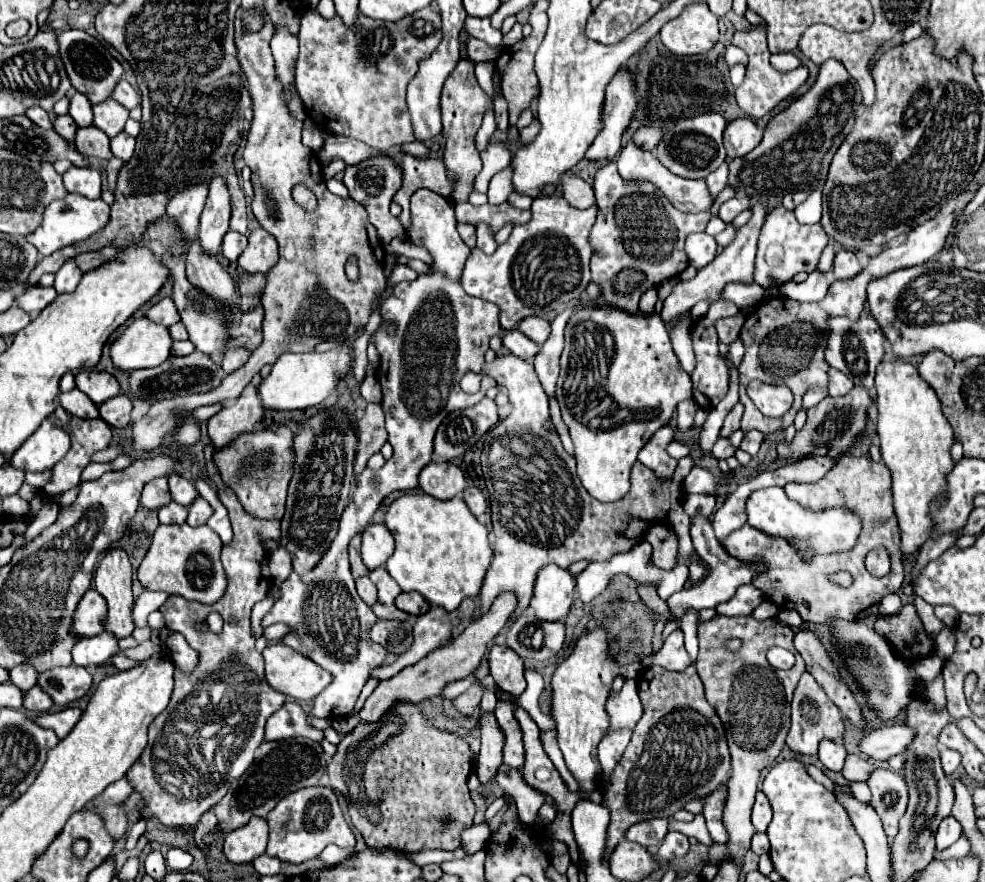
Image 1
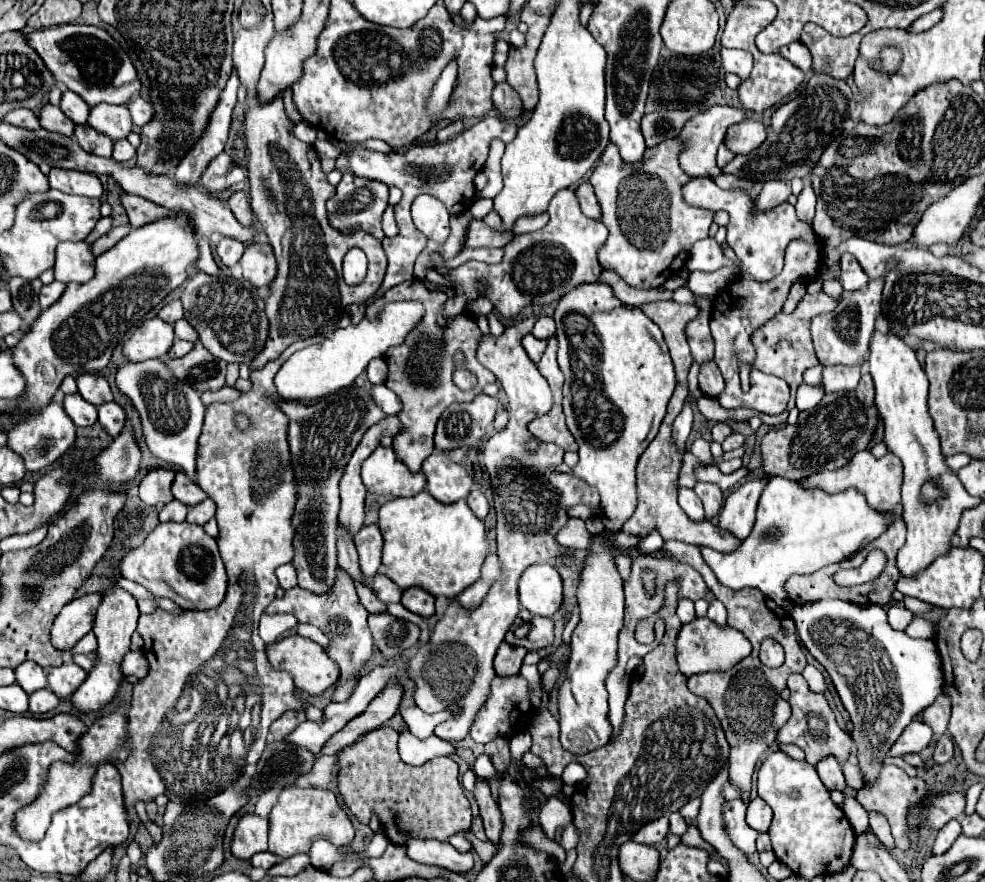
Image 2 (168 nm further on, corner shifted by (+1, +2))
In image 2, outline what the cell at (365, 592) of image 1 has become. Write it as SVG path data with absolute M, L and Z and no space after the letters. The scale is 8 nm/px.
M339 533L339 539L337 539L337 557L339 557L339 567L341 569L345 569L357 583L365 583L365 575L359 573L355 545L353 545L351 537L347 537L345 533Z

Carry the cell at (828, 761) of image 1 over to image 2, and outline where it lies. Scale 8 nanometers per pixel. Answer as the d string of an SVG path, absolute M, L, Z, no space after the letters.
M827 755L827 759L821 759L817 763L817 773L827 789L839 789L839 791L845 789L845 777L841 765L833 755Z

